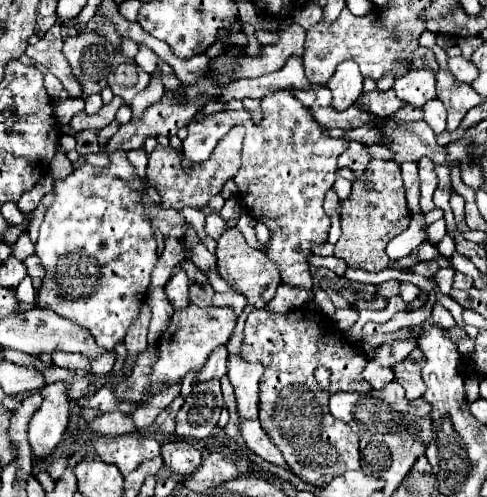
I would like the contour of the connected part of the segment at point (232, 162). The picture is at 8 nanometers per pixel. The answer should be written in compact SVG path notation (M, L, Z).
M236 126L236 130L230 130L216 146L216 150L212 152L212 158L208 158L208 162L204 164L192 164L192 172L184 172L182 170L181 160L183 158L182 149L175 149L172 146L156 146L154 152L150 154L150 164L148 164L148 182L150 186L156 186L158 194L162 196L162 206L180 210L182 206L192 206L192 208L202 208L206 206L208 198L218 194L224 186L226 180L234 178L234 174L240 170L240 150L242 150L242 138L244 138L244 130L240 130L240 126Z

